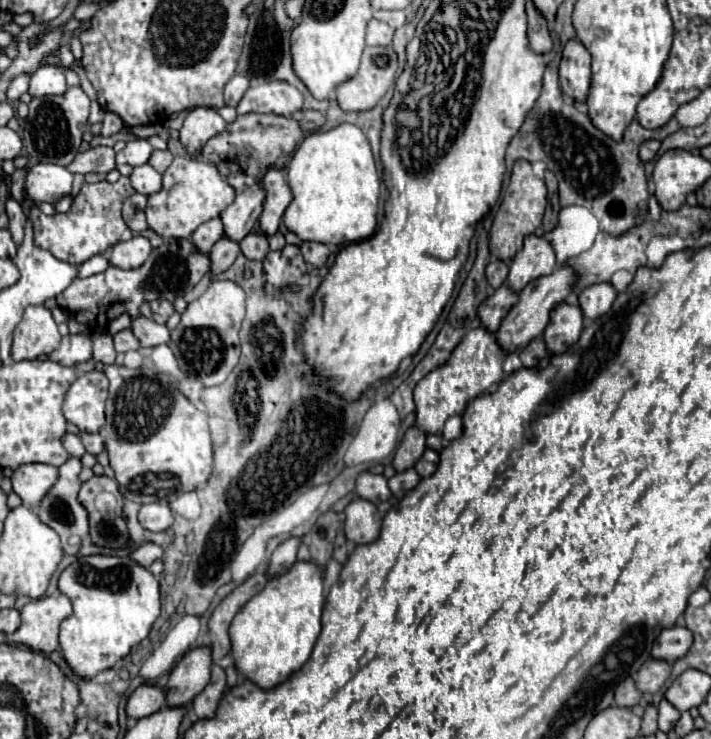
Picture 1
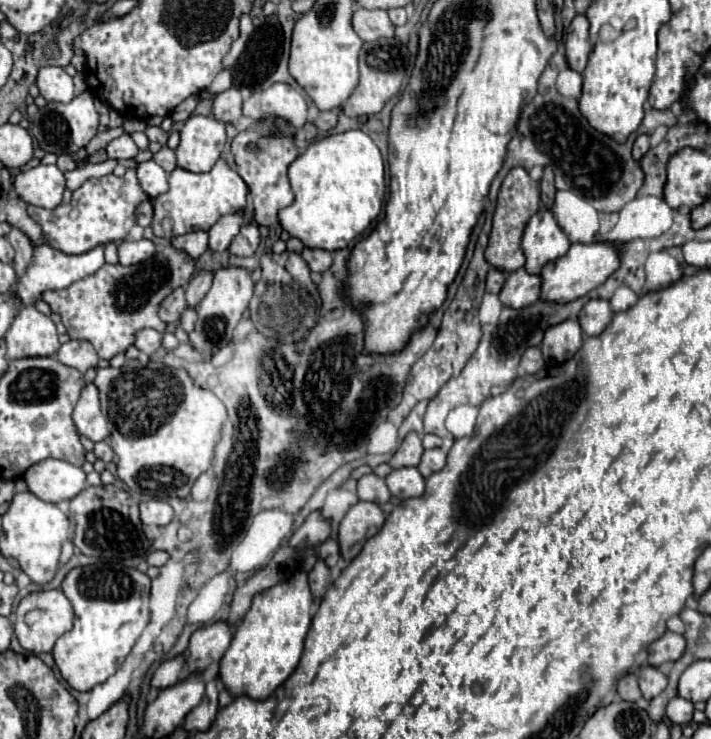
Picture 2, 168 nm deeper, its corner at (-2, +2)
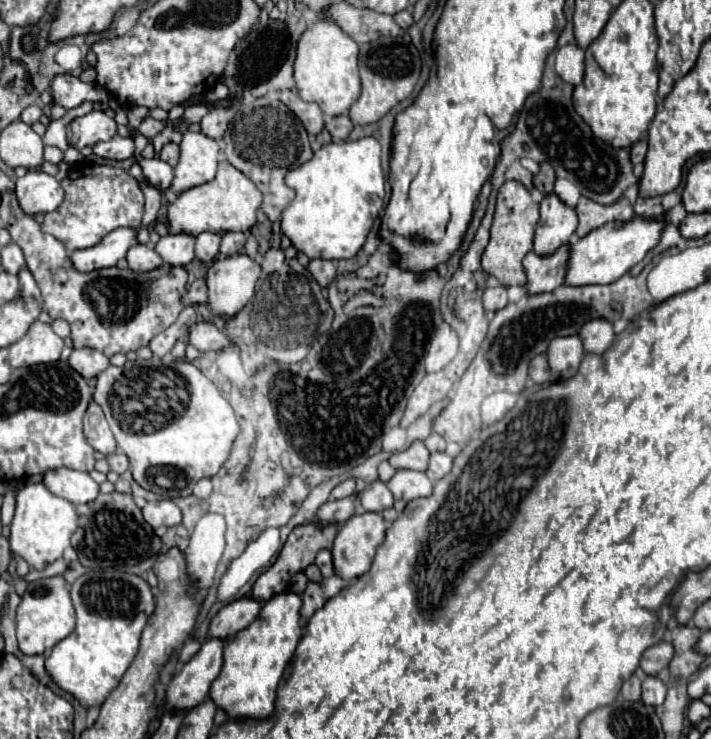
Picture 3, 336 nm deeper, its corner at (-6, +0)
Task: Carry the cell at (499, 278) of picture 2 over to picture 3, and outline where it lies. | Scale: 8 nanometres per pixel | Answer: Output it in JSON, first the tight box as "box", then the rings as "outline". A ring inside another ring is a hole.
{"box":[483,285,507,311],"outline":[[[497,285],[497,287],[487,287],[483,293],[483,307],[487,311],[499,311],[501,307],[507,305],[507,287]]]}

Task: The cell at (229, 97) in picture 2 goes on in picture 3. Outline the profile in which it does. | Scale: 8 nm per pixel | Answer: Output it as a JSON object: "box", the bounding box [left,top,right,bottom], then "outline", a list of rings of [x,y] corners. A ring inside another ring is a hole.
{"box":[201,107,235,139],"outline":[[[213,107],[209,109],[209,113],[201,119],[201,133],[209,135],[211,139],[221,139],[223,133],[227,131],[231,119],[233,119],[235,111],[231,107]]]}

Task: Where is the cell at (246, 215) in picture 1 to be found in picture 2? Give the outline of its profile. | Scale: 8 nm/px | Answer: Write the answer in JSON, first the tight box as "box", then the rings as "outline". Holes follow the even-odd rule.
{"box":[209,211,245,253],"outline":[[[237,211],[231,215],[221,217],[211,229],[209,229],[209,249],[223,253],[229,249],[233,237],[237,237],[239,229],[243,227],[243,217],[245,211]]]}

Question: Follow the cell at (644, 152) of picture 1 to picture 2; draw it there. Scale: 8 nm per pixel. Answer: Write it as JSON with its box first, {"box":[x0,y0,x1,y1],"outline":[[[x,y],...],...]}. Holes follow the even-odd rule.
{"box":[633,135,649,161],"outline":[[[639,135],[637,137],[637,141],[635,141],[635,145],[633,145],[633,157],[639,161],[647,151],[649,151],[649,135]]]}

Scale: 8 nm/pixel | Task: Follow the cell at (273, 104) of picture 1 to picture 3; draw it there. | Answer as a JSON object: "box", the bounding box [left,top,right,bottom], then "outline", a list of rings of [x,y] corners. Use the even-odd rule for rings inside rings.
{"box":[281,91,323,135],"outline":[[[283,91],[281,101],[303,121],[309,135],[317,135],[323,129],[323,111],[317,103],[305,103],[297,91]]]}

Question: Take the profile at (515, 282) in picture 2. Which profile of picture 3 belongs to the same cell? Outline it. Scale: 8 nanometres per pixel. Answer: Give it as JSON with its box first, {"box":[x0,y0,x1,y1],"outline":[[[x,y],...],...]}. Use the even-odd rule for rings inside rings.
{"box":[523,245,569,293],"outline":[[[561,245],[553,255],[537,255],[529,251],[523,259],[527,273],[527,291],[545,293],[565,283],[565,263],[569,259],[569,245]]]}

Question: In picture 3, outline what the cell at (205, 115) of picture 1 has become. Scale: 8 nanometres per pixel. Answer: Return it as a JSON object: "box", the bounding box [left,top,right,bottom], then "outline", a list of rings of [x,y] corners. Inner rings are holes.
{"box":[167,131,221,195],"outline":[[[185,131],[181,141],[181,159],[167,191],[179,195],[191,187],[211,181],[217,173],[221,147],[201,131]]]}

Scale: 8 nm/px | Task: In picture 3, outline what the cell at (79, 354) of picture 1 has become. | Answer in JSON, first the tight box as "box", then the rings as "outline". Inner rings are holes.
{"box":[69,347,109,381],"outline":[[[85,347],[85,349],[73,349],[69,365],[89,381],[91,377],[97,377],[101,371],[105,371],[105,367],[109,367],[109,359],[101,351]]]}

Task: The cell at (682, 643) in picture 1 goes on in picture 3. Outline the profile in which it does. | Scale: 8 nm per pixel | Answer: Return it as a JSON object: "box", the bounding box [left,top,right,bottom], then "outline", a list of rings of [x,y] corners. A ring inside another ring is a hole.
{"box":[639,643,673,675],"outline":[[[657,643],[643,653],[639,667],[647,675],[657,675],[661,669],[665,669],[669,665],[671,657],[673,657],[673,645],[671,643]]]}

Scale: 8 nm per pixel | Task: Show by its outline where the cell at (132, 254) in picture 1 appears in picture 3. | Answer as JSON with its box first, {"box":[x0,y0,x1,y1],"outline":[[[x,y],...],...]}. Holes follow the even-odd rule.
{"box":[127,245,163,271],"outline":[[[135,245],[127,253],[127,263],[131,271],[153,271],[163,265],[163,259],[159,257],[159,253],[155,253],[153,247]]]}

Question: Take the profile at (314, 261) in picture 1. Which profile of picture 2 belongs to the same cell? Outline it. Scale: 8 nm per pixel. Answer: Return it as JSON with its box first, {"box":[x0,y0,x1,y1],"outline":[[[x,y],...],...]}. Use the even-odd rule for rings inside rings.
{"box":[303,247,331,273],"outline":[[[305,247],[303,249],[303,259],[307,261],[307,265],[309,265],[309,269],[311,271],[319,271],[319,273],[323,273],[323,271],[327,271],[329,267],[331,267],[331,253],[329,251],[325,251],[325,249],[311,249],[311,247]]]}

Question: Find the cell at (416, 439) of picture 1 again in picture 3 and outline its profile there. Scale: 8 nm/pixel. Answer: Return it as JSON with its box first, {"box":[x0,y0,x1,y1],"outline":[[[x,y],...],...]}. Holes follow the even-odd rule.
{"box":[389,441,429,471],"outline":[[[415,441],[409,449],[395,453],[389,457],[389,463],[395,469],[415,469],[415,471],[425,471],[429,463],[429,451],[423,445],[423,441]]]}

